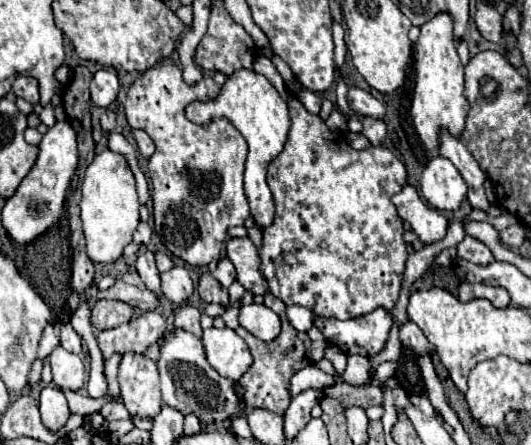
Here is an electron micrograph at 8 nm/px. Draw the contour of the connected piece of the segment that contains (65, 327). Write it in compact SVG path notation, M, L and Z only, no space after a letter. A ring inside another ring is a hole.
M71 323L61 325L61 345L71 353L81 353L81 337Z

